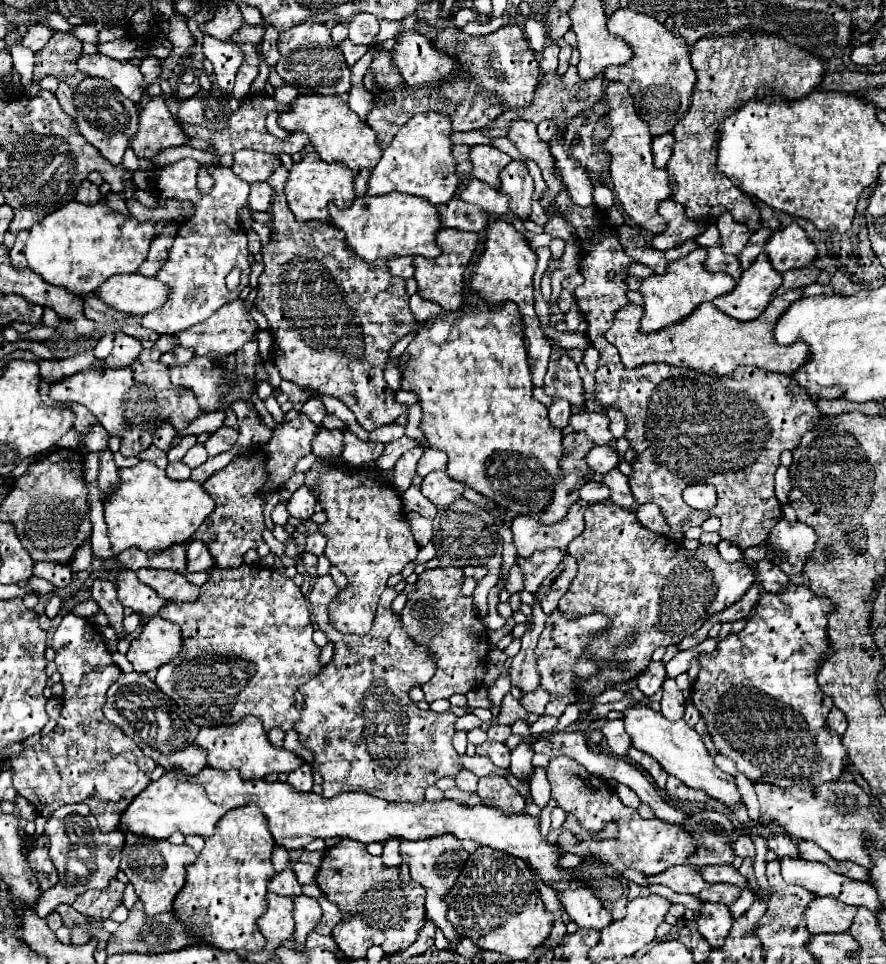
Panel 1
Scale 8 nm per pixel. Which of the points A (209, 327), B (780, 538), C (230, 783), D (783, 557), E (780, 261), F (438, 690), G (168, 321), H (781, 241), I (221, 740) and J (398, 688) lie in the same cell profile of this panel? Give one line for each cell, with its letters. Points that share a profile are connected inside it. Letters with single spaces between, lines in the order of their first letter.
A
B D
C
E H
F
G
I
J

